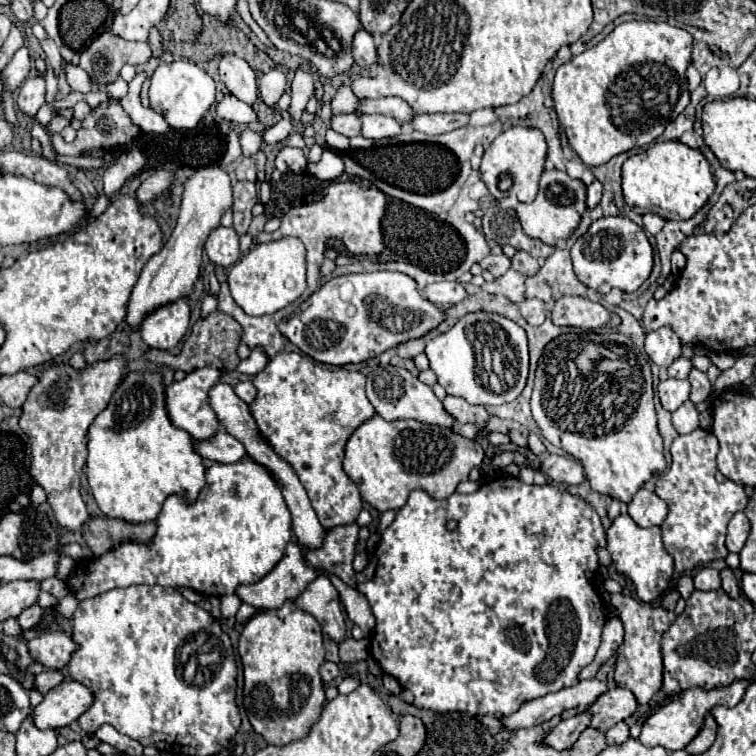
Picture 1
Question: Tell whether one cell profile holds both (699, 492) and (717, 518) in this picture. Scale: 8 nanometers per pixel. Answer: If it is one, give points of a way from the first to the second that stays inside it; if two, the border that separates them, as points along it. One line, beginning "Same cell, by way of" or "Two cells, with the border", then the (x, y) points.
Same cell, by way of (719, 512)

